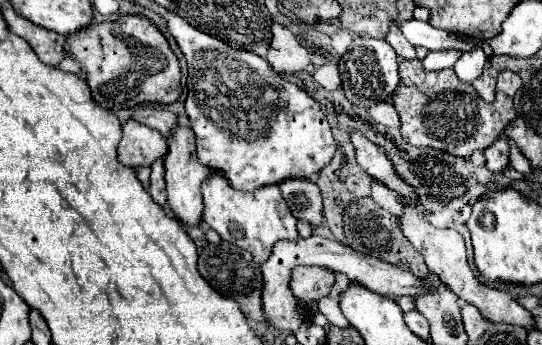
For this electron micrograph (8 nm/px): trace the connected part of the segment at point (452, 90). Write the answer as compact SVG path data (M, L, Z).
M400 60L400 84L392 92L392 104L400 114L402 138L414 146L432 146L436 150L450 152L454 156L470 156L474 150L484 150L490 142L498 140L504 128L516 118L514 112L514 94L522 86L522 80L516 72L502 72L500 86L496 88L496 100L484 102L472 84L458 80L452 68L440 72L426 72L422 62Z

